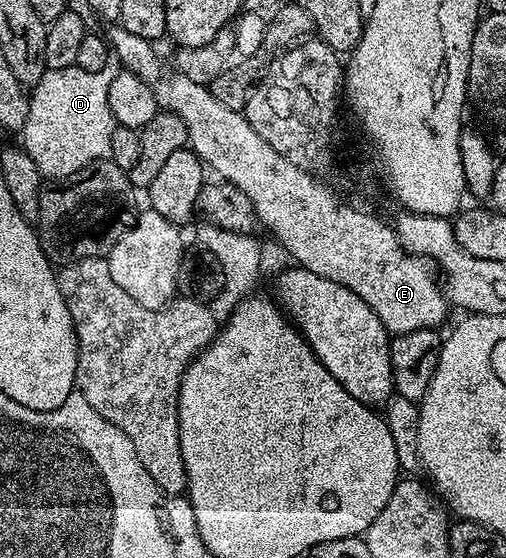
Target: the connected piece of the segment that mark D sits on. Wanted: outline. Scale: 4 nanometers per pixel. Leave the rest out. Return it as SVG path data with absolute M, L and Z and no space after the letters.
M113 63L105 66L99 73L90 73L79 69L76 64L67 69L47 69L31 89L27 121L21 132L21 146L38 166L42 178L49 181L65 179L71 173L78 172L86 165L95 163L109 156L111 135L117 126L116 119L110 109L110 85L115 81L120 68Z

